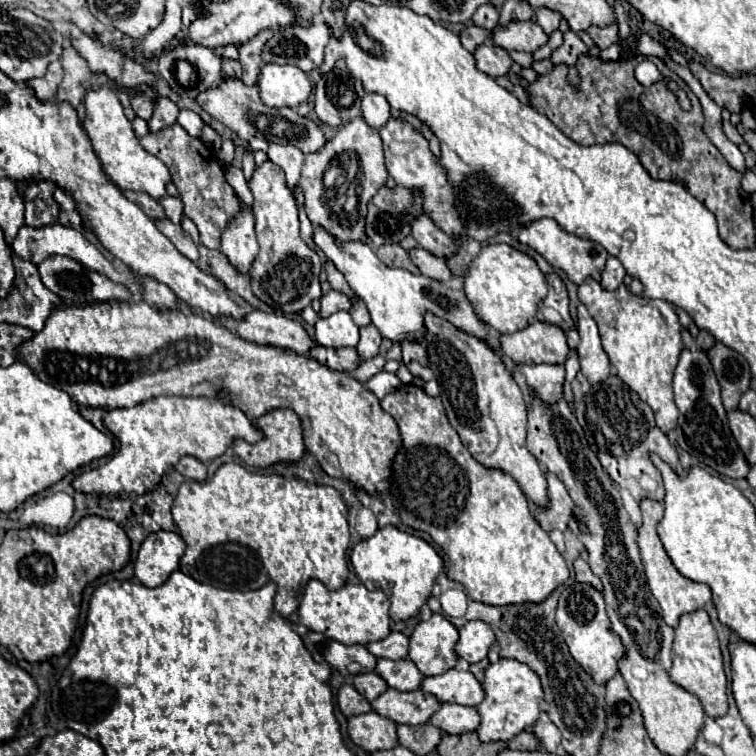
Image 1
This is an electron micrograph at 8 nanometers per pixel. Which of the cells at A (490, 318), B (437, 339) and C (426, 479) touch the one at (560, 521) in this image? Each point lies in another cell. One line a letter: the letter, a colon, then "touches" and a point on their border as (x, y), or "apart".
A: apart
B: touches (547, 493)
C: touches (538, 521)

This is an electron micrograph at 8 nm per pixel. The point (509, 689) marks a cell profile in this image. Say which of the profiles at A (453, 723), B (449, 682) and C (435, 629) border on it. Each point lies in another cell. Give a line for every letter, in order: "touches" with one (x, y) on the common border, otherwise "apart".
A: touches (479, 717)
B: touches (484, 695)
C: apart

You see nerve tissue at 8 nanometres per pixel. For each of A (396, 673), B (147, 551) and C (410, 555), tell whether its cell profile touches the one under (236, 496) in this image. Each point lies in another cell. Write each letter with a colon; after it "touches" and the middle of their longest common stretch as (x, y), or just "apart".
A: apart
B: touches (184, 549)
C: touches (349, 563)

